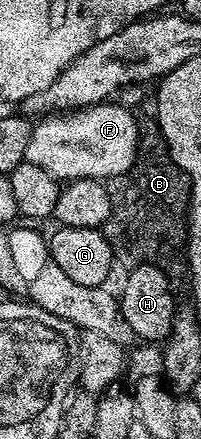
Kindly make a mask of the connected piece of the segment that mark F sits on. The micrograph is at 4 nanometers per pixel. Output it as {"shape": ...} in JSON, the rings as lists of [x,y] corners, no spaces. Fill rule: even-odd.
{"shape":[[[101,103],[79,108],[77,111],[66,111],[61,115],[50,115],[42,122],[34,125],[32,135],[28,139],[26,160],[36,163],[36,167],[44,167],[48,175],[59,182],[69,183],[80,177],[95,179],[113,179],[116,175],[124,175],[128,167],[134,165],[138,158],[138,123],[139,118],[133,117],[131,110],[121,103]]]}

